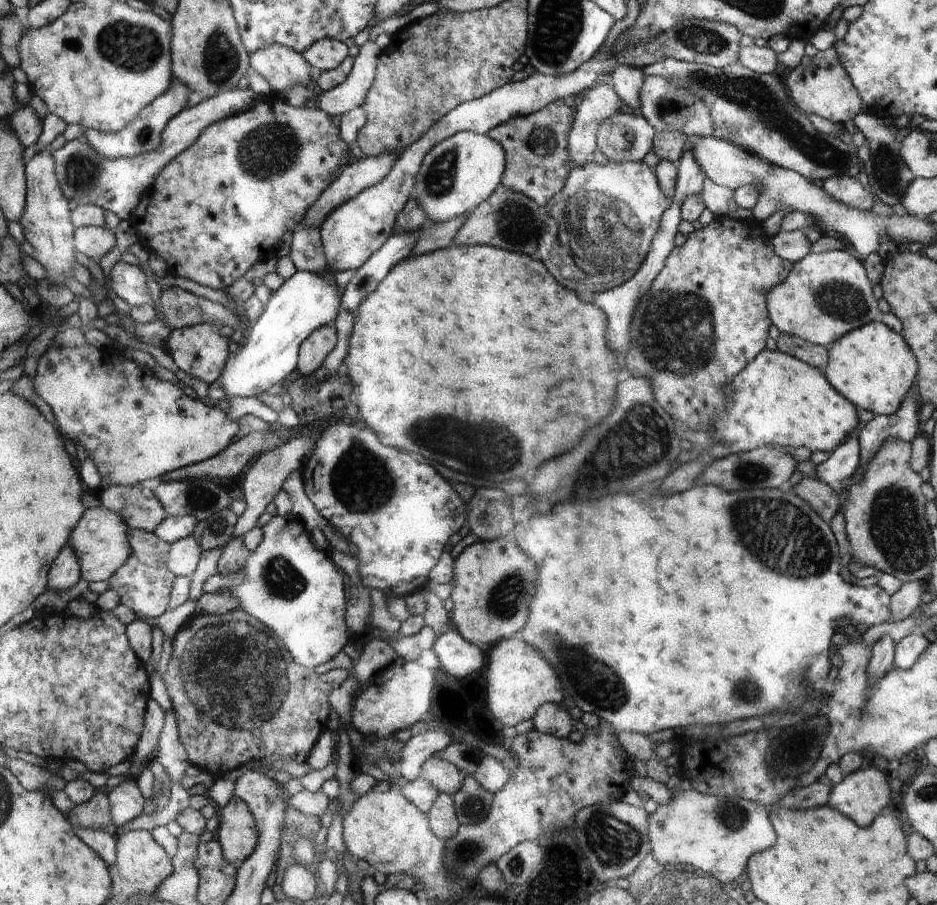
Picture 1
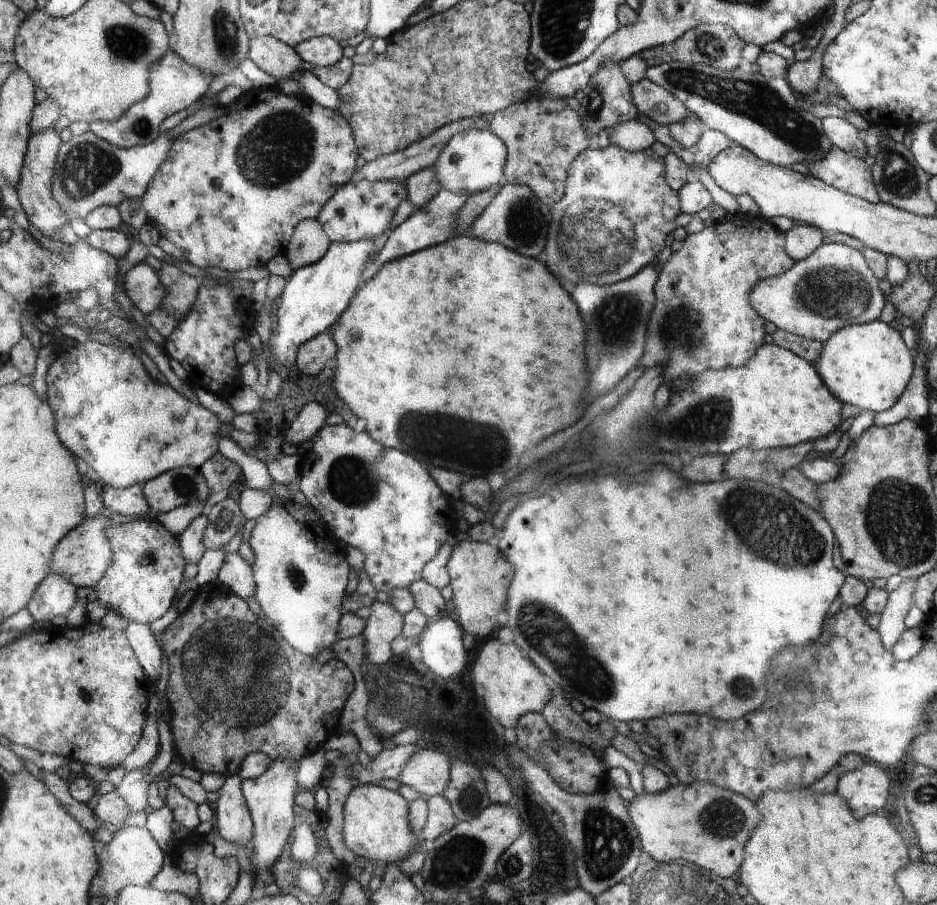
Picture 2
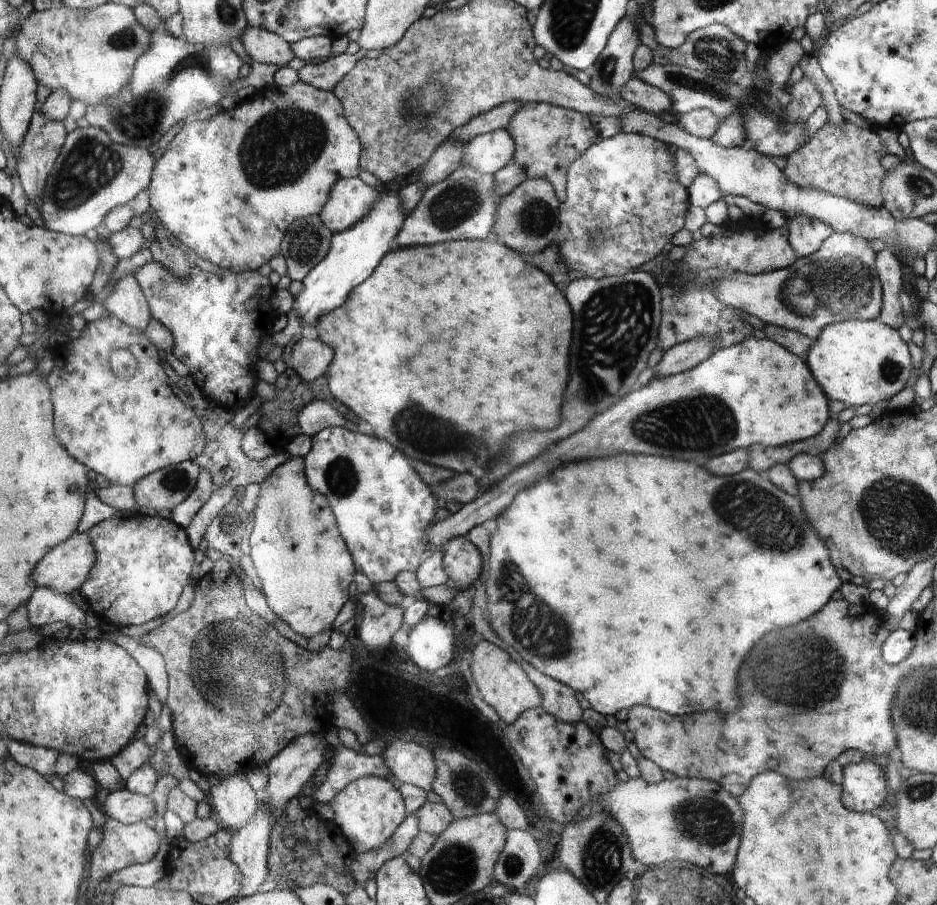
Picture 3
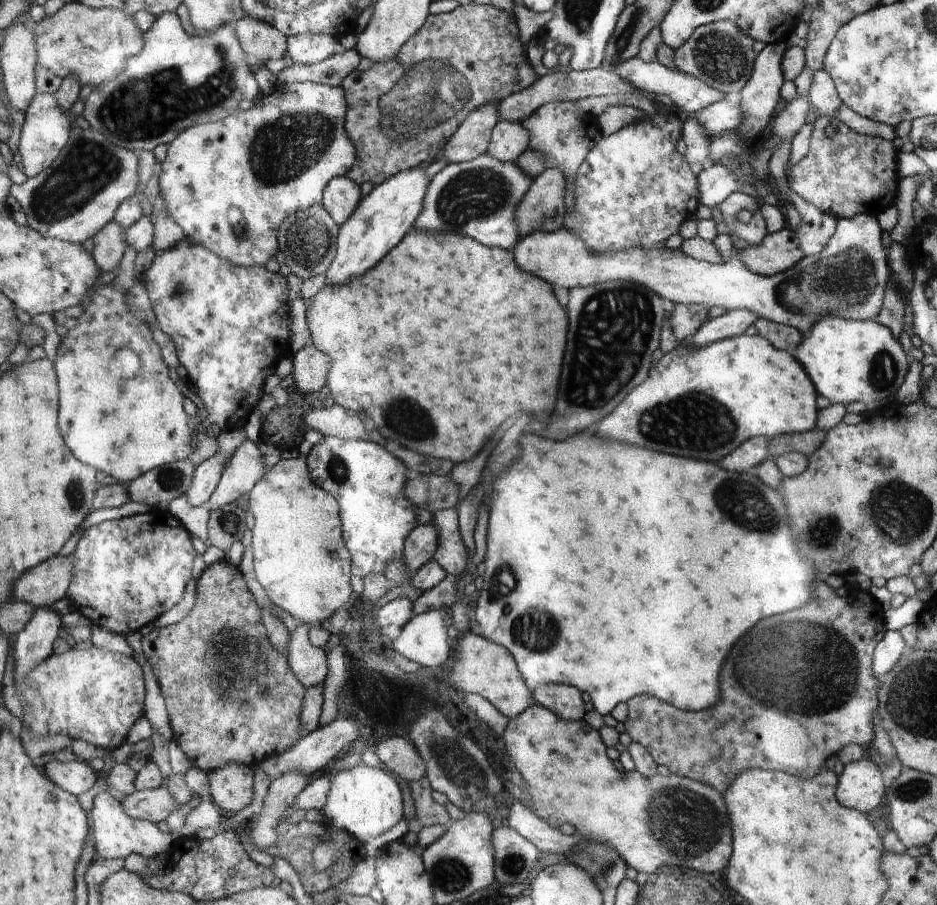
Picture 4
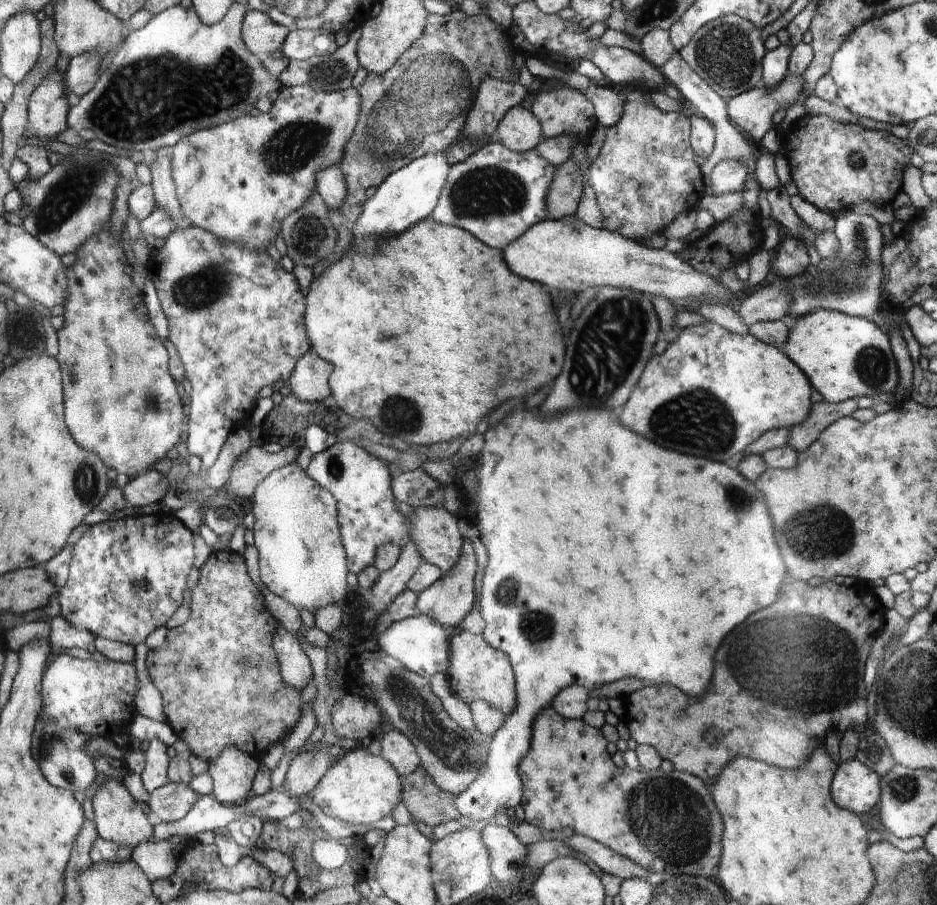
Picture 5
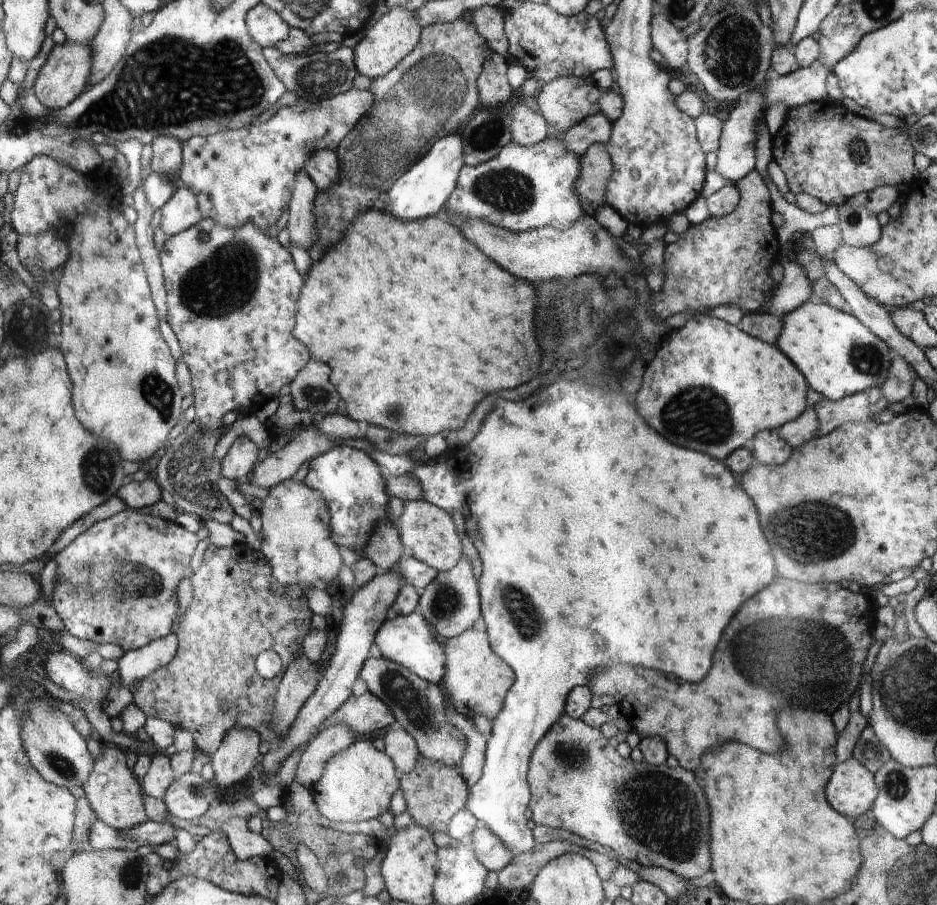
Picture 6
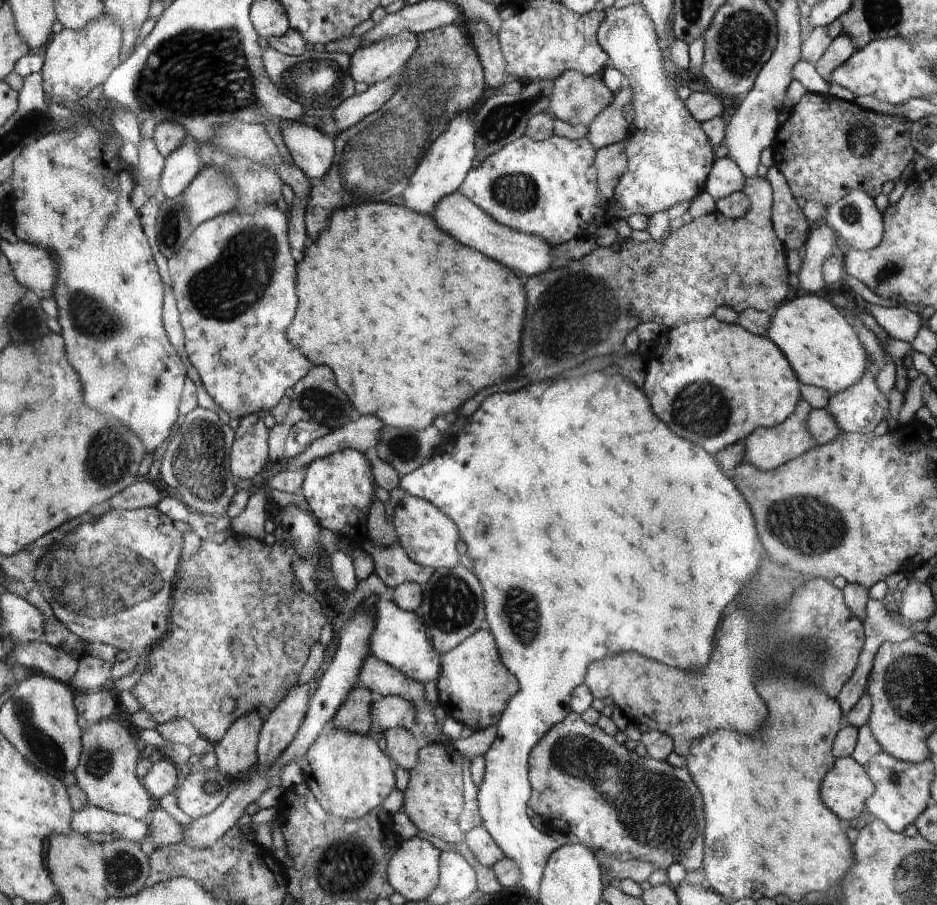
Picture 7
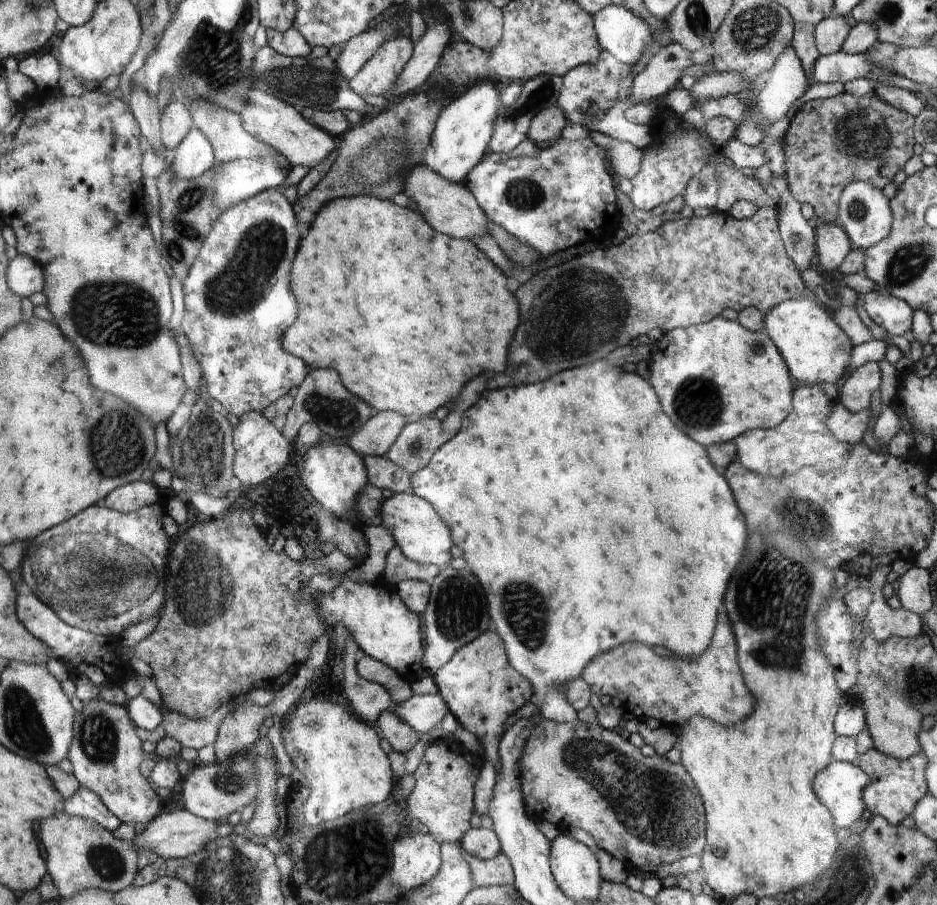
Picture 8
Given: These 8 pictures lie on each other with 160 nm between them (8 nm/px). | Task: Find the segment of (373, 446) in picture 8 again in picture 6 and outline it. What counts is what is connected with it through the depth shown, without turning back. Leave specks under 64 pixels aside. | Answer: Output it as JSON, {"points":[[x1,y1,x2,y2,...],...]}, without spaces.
{"points":[[316,429,302,430,278,452,265,454,260,466,252,470,250,481,254,486,265,488,292,479,306,460,312,461,334,446,330,437,318,433]]}

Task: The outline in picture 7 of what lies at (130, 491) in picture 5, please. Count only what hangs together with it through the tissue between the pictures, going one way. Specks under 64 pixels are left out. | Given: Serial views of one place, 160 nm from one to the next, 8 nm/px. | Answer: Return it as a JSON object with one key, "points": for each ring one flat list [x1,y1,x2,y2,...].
{"points":[[144,477,140,482,127,486,126,489,109,501,112,509,141,509,155,507,162,498,156,486,150,481,150,477]]}

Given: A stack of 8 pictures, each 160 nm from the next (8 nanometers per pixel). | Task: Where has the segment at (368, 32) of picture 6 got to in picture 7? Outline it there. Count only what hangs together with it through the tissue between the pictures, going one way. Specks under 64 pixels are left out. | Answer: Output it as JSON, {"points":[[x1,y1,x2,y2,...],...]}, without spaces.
{"points":[[404,31,377,43,358,47,351,54,349,64,352,80,370,86,404,73,418,43,417,35]]}

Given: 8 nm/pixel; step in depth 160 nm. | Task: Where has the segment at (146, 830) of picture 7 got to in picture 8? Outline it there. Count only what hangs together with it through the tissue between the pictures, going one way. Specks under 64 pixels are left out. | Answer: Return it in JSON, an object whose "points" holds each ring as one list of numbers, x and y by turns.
{"points":[[79,784,76,792,68,798,64,812,70,816,95,820,106,830,116,830,121,820,116,818,93,790]]}

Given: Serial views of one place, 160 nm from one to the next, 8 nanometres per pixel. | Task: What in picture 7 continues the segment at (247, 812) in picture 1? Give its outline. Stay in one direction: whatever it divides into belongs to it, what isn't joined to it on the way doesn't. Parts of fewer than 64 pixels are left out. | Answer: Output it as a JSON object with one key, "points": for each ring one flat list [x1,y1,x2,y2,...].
{"points":[[252,711,243,714,227,730,223,740,215,745,217,768,230,776,244,776,256,764,256,744,262,717]]}

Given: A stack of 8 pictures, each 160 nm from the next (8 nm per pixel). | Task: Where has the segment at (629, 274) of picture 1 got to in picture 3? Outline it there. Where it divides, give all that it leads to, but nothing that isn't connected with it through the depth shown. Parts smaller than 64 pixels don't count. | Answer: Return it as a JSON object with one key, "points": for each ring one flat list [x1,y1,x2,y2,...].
{"points":[[619,133,596,142,570,167,567,201,559,207,559,238,555,243,568,271,584,272,587,277,602,279,624,275,626,270,656,259,672,236,682,230,688,210,690,192,686,192,679,182,674,163,675,156,662,142,638,133]]}

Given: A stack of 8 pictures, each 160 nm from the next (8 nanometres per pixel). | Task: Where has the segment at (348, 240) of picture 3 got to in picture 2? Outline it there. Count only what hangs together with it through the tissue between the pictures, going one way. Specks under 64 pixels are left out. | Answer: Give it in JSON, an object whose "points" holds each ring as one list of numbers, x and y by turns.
{"points":[[372,239,347,243,330,243,326,254,314,264,295,270,287,279,281,304,274,307,278,329,269,342,270,350,289,370,295,366,297,352,303,342,310,341,325,330,338,324,338,320,360,289,362,272,374,262,380,251]]}

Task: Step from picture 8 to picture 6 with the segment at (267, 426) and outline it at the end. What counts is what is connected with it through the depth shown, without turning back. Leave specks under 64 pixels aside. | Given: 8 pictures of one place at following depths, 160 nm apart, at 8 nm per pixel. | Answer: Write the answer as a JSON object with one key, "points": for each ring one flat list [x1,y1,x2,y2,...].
{"points":[[240,436,234,440,230,450,222,458,221,476,239,482,240,478,248,476,250,470,255,470,256,462,258,462,256,444,250,438]]}

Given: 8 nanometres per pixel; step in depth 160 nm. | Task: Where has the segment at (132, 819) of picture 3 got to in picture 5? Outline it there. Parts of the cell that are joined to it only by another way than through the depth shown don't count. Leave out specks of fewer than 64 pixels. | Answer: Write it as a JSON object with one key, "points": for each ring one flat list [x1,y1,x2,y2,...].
{"points":[[167,783,150,793,146,803,155,820,174,823,187,817,198,799,189,784]]}

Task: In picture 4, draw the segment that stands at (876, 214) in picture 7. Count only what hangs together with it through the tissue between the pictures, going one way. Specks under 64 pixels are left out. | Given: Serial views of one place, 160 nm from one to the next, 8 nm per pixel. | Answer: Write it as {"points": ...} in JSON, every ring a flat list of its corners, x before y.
{"points":[[860,214,855,218,837,219,832,238,819,254,806,255,792,269,773,276,751,271,740,262,740,256,730,262,715,264,692,259,679,249,666,247,660,250,608,250,606,254,594,254,579,235,566,228,528,234,528,238,521,236,520,246,515,247,514,254,524,270,540,274,540,278,552,282,552,286,566,290,612,280,640,282,670,305,683,303,708,306,708,309,717,306,727,311,748,310,758,319,790,326,808,336,816,322,828,316,844,316,854,321,873,321,878,316,888,278,892,277,886,250,882,246,882,234,874,216]]}

